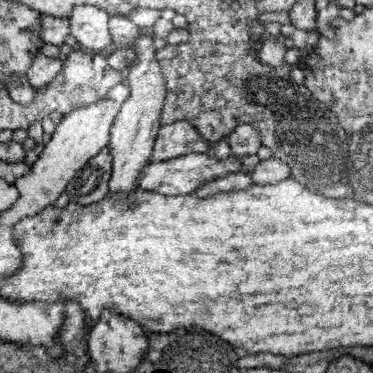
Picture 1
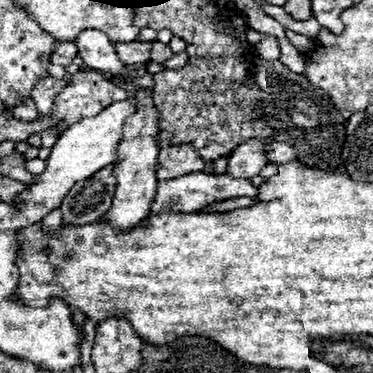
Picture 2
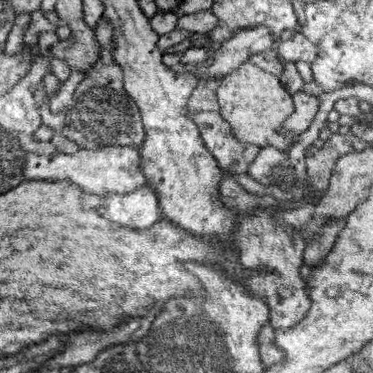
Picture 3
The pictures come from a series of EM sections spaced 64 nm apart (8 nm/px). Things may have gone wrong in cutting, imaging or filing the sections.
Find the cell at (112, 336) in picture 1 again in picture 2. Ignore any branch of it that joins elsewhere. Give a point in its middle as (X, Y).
(118, 354)

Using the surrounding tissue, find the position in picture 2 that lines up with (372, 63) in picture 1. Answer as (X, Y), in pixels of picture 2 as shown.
(371, 49)

